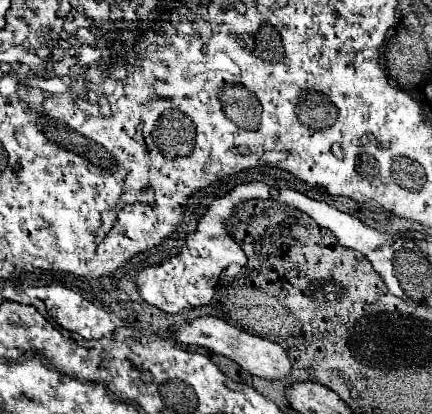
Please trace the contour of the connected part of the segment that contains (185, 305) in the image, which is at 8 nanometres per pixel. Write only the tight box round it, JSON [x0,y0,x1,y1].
[135,181,270,313]

